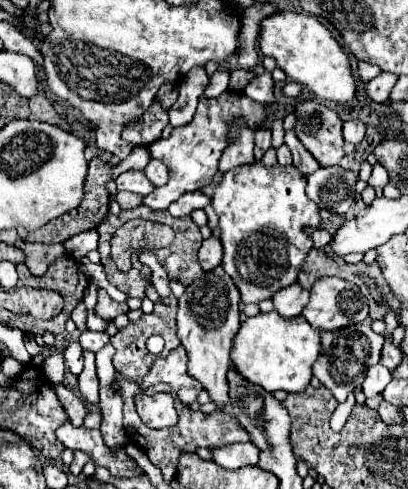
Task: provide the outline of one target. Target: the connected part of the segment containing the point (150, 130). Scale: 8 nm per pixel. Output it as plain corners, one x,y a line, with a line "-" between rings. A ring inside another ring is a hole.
154,102
146,112
144,116
140,118
138,124
132,124
132,126
126,126
124,130
124,136
126,136
126,142
134,144
134,146
148,146
152,144
154,140
160,138
162,134
162,128
168,124
168,114
160,108
160,102

